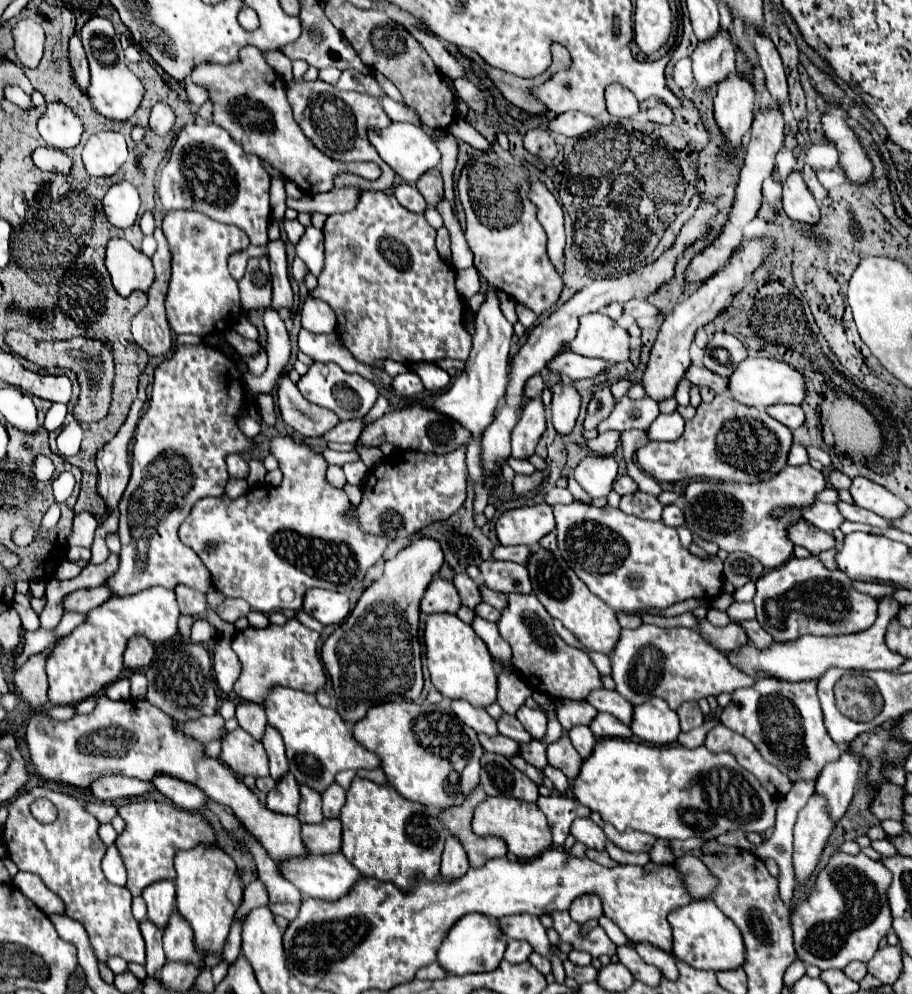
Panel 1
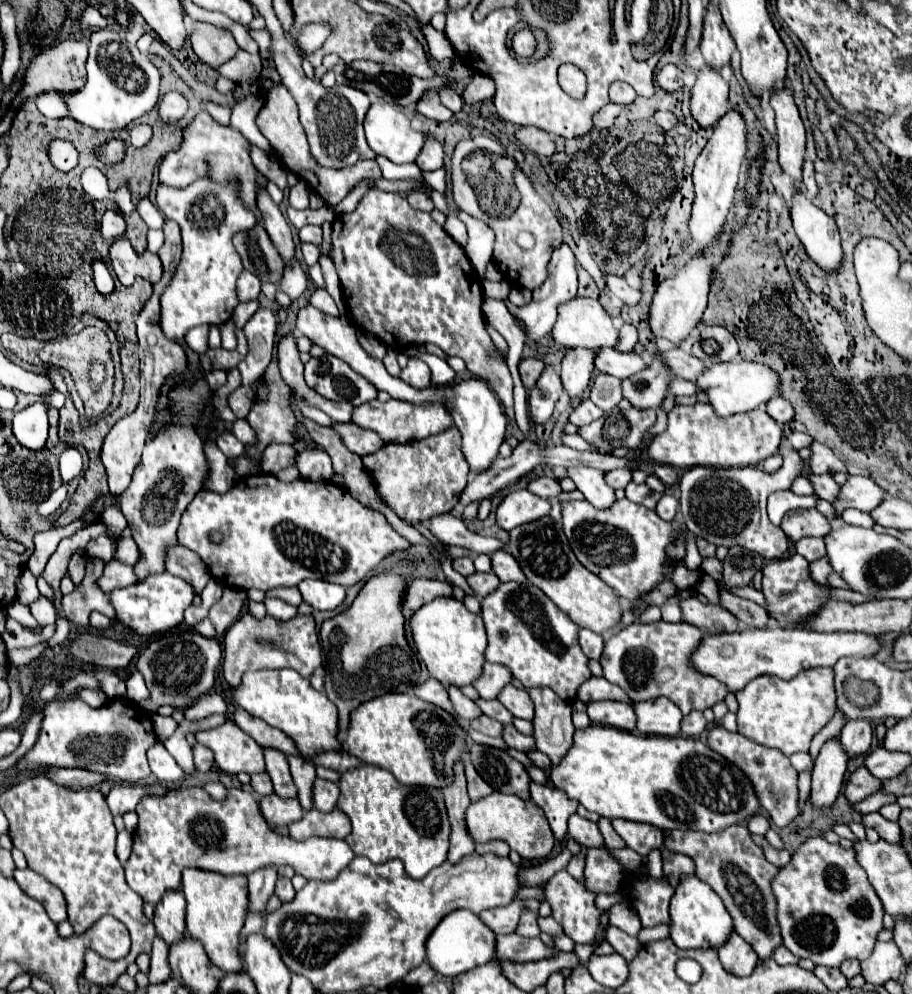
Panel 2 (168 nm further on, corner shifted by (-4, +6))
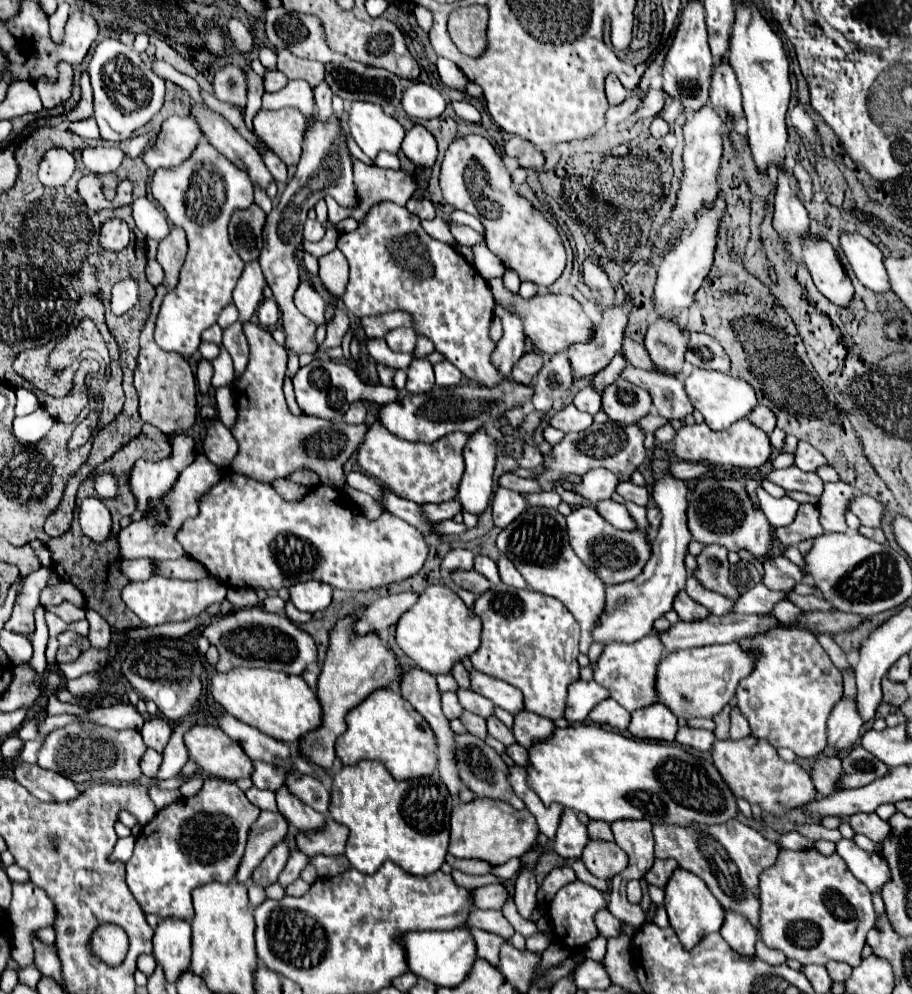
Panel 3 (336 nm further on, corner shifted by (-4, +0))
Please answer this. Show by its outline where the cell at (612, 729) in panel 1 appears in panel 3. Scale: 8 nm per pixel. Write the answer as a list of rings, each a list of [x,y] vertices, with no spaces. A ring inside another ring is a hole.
[[[606,698],[602,700],[598,706],[592,708],[592,712],[588,714],[588,718],[594,722],[594,724],[600,724],[600,726],[610,726],[618,732],[624,732],[628,728],[628,720],[630,720],[630,712],[626,708],[622,708],[616,700],[612,698]]]

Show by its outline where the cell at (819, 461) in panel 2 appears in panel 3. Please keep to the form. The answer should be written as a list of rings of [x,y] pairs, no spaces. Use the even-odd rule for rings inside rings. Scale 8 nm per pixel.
[[[798,442],[798,448],[794,452],[794,466],[798,466],[800,470],[812,472],[822,464],[826,464],[826,460],[814,446],[810,446],[808,442]]]

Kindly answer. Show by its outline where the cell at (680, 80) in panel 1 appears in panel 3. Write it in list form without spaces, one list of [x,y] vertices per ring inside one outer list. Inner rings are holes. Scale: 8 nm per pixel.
[[[650,90],[648,94],[646,94],[646,98],[642,100],[642,106],[640,106],[640,110],[638,110],[638,118],[654,118],[660,110],[662,110],[662,106],[664,106],[664,94],[662,94],[662,90]]]

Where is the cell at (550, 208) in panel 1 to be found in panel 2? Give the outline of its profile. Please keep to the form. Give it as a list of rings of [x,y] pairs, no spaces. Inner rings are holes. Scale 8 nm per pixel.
[[[562,242],[554,252],[552,252],[552,258],[550,258],[550,264],[548,264],[548,278],[546,282],[540,286],[540,290],[534,290],[532,292],[532,300],[518,308],[518,306],[512,306],[508,300],[506,300],[506,306],[510,310],[510,314],[514,314],[516,318],[520,318],[524,322],[524,328],[526,328],[526,344],[532,344],[532,342],[538,342],[540,338],[548,336],[554,322],[556,322],[556,316],[558,316],[558,306],[560,304],[566,304],[570,302],[572,298],[576,298],[576,290],[578,290],[578,278],[576,278],[576,260],[574,260],[574,252],[570,250],[570,246],[566,242]]]

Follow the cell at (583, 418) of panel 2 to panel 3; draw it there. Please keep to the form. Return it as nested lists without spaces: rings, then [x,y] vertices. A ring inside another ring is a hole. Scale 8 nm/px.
[[[572,404],[562,408],[550,418],[550,426],[562,430],[562,432],[580,432],[592,424],[592,416],[586,412],[576,410]]]

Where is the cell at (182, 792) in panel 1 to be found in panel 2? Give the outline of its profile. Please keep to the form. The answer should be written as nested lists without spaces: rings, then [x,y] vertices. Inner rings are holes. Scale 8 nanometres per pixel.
[[[162,742],[152,746],[152,750],[148,750],[148,762],[150,762],[152,774],[162,784],[178,784],[186,778],[186,772],[176,764],[176,760],[168,754]]]

